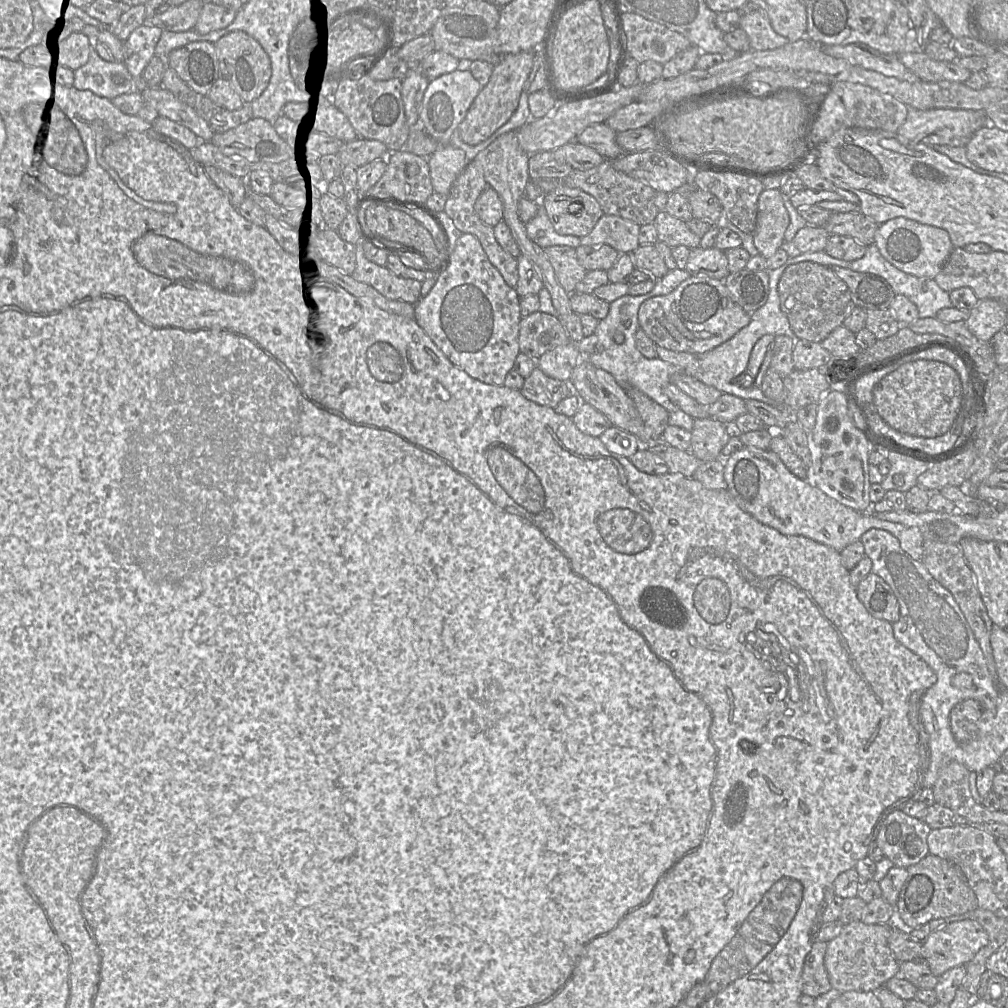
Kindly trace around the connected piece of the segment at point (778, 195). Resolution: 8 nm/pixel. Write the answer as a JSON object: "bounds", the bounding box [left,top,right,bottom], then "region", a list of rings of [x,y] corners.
{"bounds":[753,189,790,260],"region":[[[764,189],[758,199],[758,211],[753,242],[766,260],[781,248],[790,218],[780,189]]]}

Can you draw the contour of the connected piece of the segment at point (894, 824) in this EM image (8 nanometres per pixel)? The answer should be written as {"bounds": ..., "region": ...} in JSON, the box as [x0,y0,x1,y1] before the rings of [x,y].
{"bounds":[876,810,931,868],"region":[[[895,810],[883,821],[876,843],[895,866],[908,868],[929,853],[927,837],[931,830],[925,821]]]}

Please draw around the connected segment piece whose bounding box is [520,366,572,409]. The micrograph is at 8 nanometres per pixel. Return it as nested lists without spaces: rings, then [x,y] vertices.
[[[536,366],[524,379],[520,392],[532,402],[554,409],[562,399],[572,393],[572,388],[568,382],[551,378]]]

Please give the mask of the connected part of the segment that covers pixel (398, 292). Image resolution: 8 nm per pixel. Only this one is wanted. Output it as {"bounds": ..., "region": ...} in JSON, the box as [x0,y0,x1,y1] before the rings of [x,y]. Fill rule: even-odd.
{"bounds":[351,242,424,304],"region":[[[363,242],[355,245],[356,269],[351,275],[391,300],[415,304],[424,298],[421,295],[422,283],[412,278],[403,278],[392,273],[387,267],[369,261],[363,251]]]}

